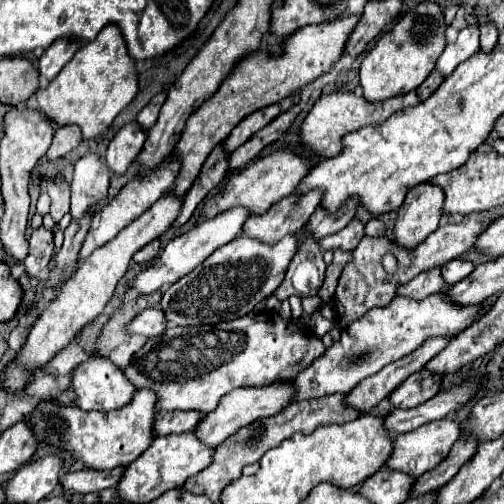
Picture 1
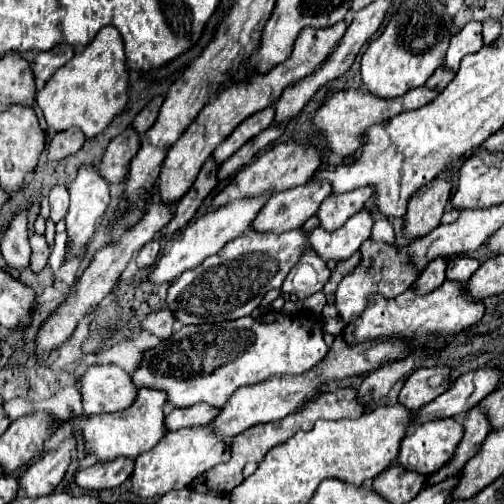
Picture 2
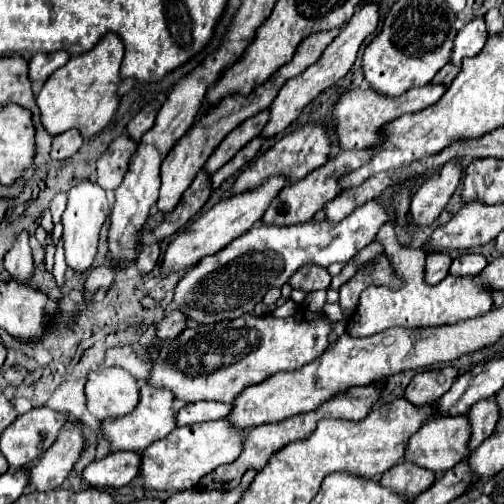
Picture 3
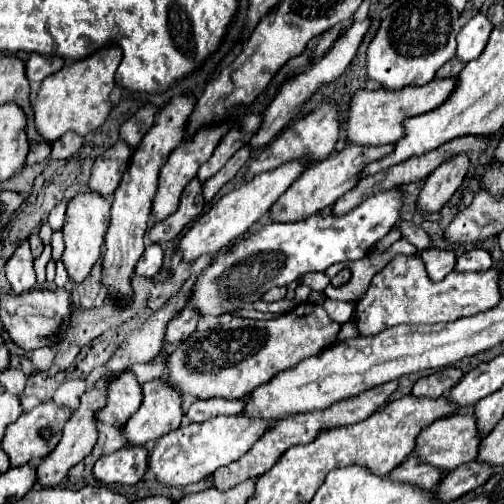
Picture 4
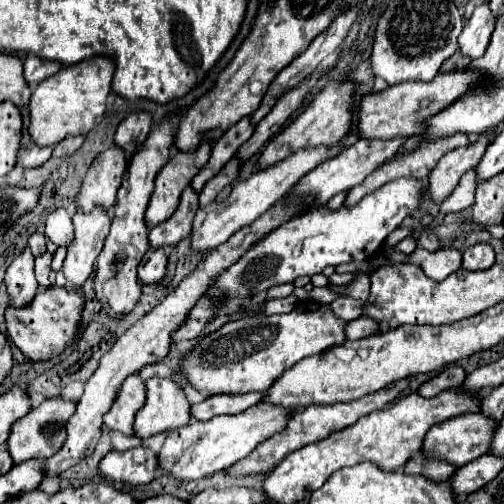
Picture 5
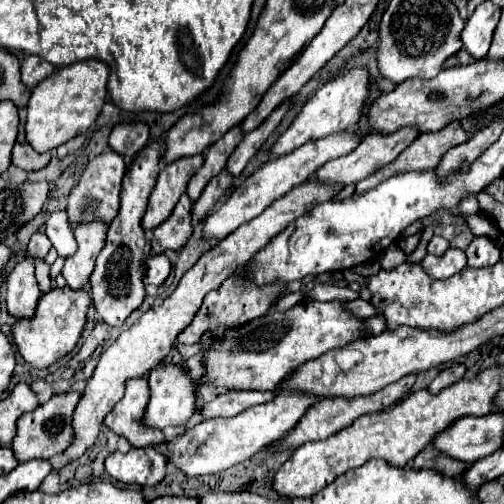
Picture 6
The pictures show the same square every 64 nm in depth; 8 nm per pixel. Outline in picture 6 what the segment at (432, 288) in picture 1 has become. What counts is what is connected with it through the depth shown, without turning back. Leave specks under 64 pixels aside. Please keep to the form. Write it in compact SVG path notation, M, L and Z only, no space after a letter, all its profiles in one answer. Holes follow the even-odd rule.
M396 244L390 245L384 250L379 261L383 269L392 269L407 262L408 255L404 253ZM450 248L444 256L432 256L432 254L426 254L424 260L420 262L422 268L426 270L426 274L438 278L438 280L444 280L444 278L450 278L454 274L458 274L460 270L466 268L466 254L458 248Z

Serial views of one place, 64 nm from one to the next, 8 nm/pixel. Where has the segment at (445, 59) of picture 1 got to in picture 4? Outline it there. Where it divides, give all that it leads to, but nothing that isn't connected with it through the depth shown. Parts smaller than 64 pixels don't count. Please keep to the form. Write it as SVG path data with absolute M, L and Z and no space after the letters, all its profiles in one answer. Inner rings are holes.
M478 12L472 16L472 20L466 22L466 26L460 30L458 34L458 60L462 62L470 62L474 58L478 58L490 38L492 32L492 22L488 20L488 16L484 12Z

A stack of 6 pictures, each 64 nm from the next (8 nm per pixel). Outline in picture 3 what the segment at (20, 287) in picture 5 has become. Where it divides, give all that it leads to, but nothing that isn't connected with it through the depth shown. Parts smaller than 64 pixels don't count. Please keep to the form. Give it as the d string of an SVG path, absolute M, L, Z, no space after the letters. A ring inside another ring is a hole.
M22 232L12 250L6 254L2 266L10 272L12 280L20 282L20 284L28 284L28 280L34 274L34 262L32 262L32 254L30 254L30 246L28 246L28 232Z

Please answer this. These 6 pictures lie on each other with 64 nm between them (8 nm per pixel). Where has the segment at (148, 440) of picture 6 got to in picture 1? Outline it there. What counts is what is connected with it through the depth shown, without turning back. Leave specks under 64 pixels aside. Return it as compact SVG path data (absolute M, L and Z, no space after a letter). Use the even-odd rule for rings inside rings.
M92 356L76 366L72 374L72 388L78 394L78 406L86 412L116 410L128 404L136 392L124 372L102 356Z

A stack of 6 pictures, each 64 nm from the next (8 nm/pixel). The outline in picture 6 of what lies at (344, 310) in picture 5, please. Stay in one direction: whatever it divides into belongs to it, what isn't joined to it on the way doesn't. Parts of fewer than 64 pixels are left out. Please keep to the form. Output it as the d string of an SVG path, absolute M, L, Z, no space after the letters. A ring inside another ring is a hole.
M366 300L346 302L346 308L348 308L354 316L360 316L360 318L370 318L370 316L378 316L378 314L380 314L380 312L376 312L376 308L372 308L372 304L366 302Z

